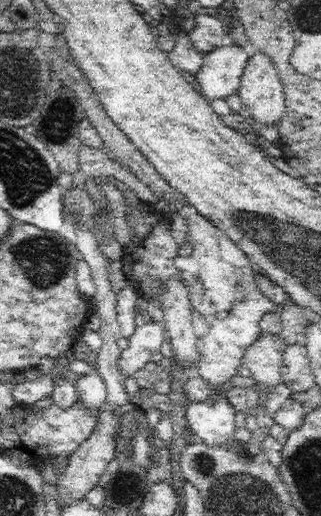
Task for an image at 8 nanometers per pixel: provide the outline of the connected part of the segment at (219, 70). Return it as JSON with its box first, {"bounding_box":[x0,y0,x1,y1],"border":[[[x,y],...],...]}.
{"bounding_box":[195,42,249,100],"border":[[[226,42],[213,52],[205,53],[200,71],[195,74],[201,94],[215,100],[236,93],[249,58],[243,47],[233,42]]]}

